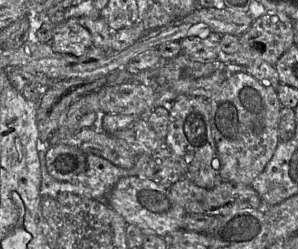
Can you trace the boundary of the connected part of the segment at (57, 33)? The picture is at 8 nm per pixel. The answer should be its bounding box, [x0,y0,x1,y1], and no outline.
[50,16,93,57]

